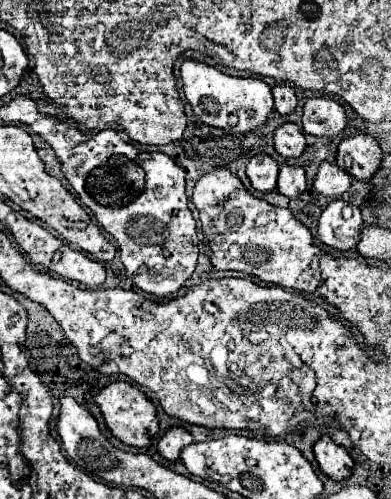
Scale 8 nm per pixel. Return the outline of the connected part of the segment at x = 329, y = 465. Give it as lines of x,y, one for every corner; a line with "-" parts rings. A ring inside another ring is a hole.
322,436
316,442
314,456
318,460
322,474
326,474
328,478
332,478
336,482
346,480
352,474
354,460
350,458
350,454
342,446
336,446
328,436

